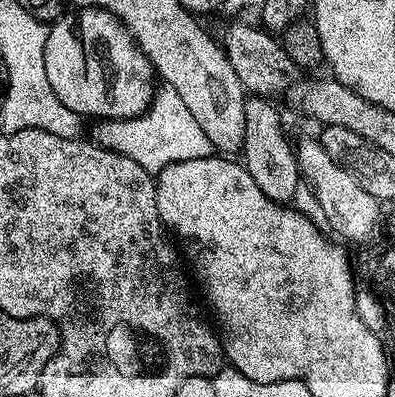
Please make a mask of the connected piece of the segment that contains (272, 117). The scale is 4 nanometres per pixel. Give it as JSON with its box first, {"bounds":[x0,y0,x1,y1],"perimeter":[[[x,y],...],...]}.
{"bounds":[240,96,300,203],"perimeter":[[[247,96],[244,103],[246,134],[240,153],[241,156],[246,156],[244,164],[248,175],[252,175],[252,179],[256,181],[256,187],[260,187],[260,191],[264,191],[270,201],[290,203],[298,189],[298,181],[300,185],[300,170],[295,146],[292,141],[290,145],[286,138],[286,133],[282,130],[282,117],[274,104],[273,100],[264,97]]]}

